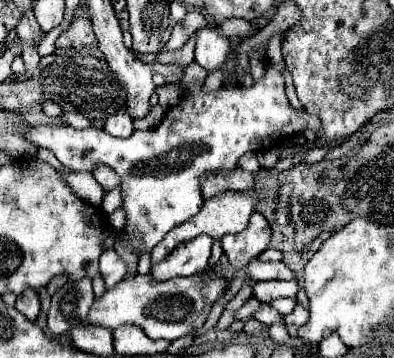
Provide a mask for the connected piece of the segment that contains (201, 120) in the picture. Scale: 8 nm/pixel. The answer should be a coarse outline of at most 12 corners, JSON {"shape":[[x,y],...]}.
{"shape":[[269,62],[251,88],[187,90],[125,140],[37,124],[21,136],[71,172],[111,166],[151,252],[233,172],[319,118]]}

